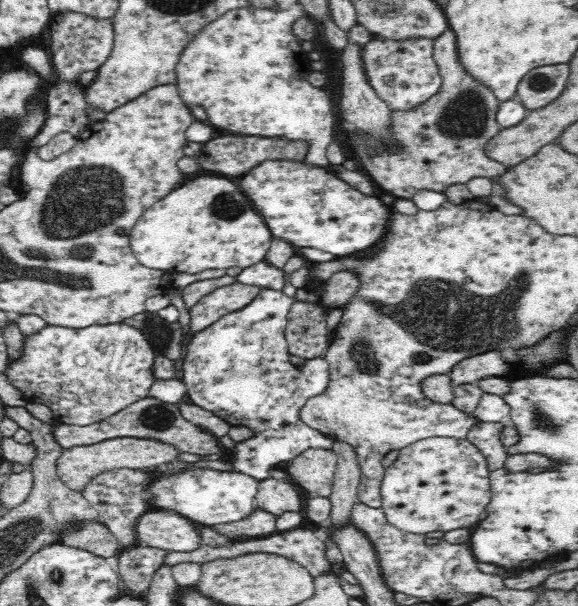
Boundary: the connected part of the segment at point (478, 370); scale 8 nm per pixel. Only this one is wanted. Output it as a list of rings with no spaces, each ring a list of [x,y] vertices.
[[[486,351],[458,362],[449,373],[452,383],[475,383],[490,376],[503,376],[508,373],[511,364],[502,359],[501,351]]]

